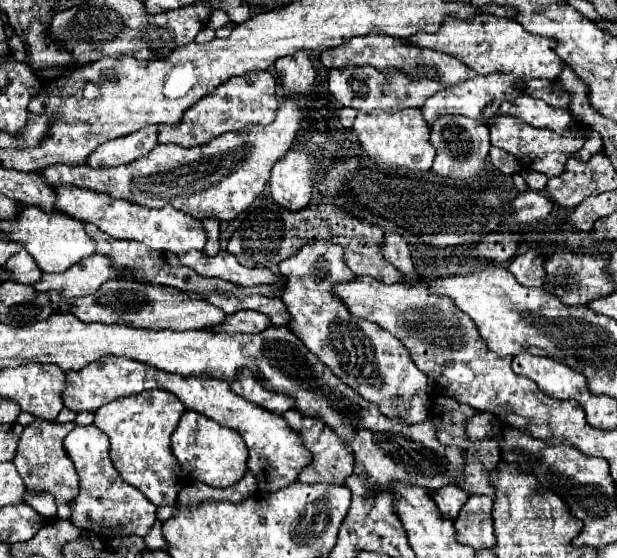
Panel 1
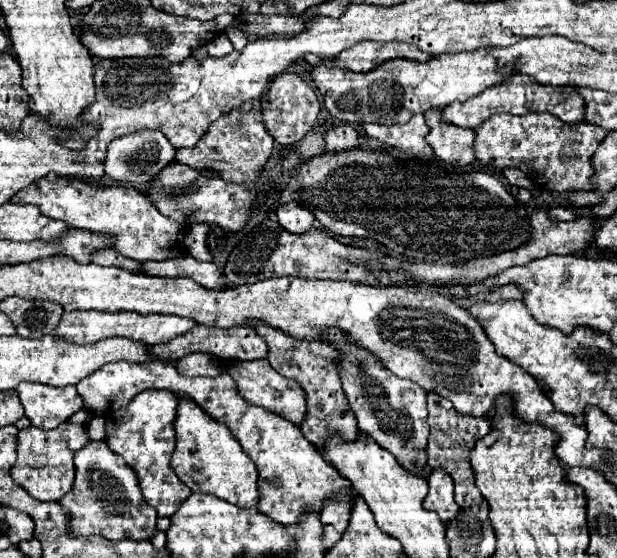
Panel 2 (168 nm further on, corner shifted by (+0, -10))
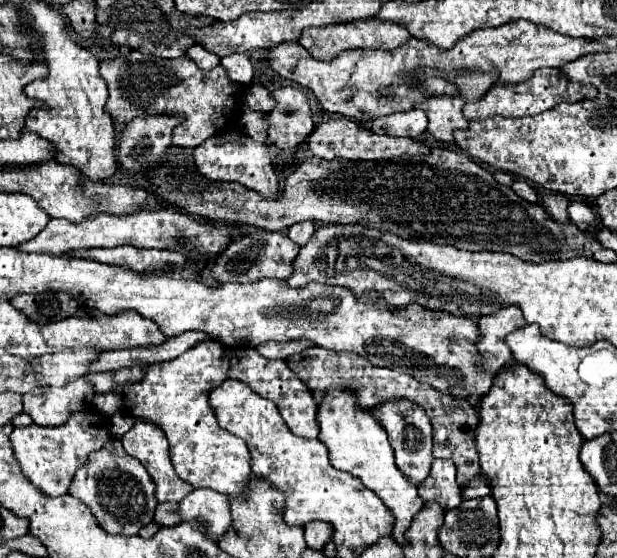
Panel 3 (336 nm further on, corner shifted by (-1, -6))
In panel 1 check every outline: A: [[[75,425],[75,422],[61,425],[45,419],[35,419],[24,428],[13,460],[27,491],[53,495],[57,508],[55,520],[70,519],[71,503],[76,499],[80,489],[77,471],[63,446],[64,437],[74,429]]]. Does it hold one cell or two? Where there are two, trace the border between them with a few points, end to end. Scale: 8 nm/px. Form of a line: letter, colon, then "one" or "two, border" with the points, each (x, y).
A: one

